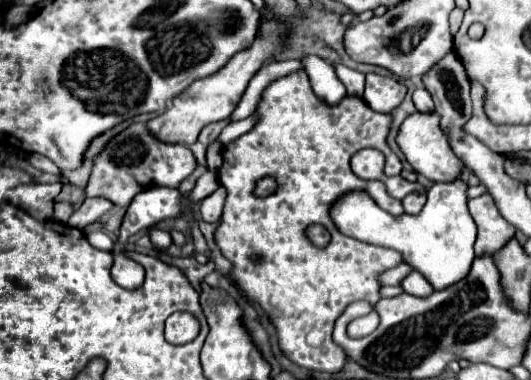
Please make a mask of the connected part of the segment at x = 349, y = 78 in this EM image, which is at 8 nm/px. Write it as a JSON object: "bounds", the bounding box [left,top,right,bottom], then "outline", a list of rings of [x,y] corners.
{"bounds":[335,64,365,96],"outline":[[[335,64],[335,70],[337,70],[339,80],[345,82],[347,94],[351,94],[351,96],[363,96],[365,74],[361,74],[361,72],[357,72],[357,70],[351,70],[351,68],[347,68],[347,66],[341,66],[341,64]]]}

